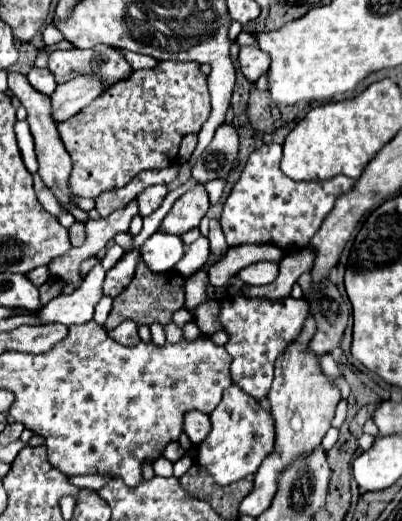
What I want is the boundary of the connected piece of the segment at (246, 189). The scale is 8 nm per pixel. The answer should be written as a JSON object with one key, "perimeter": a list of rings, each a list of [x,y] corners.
{"perimeter":[[[263,144],[243,166],[239,182],[225,200],[221,226],[229,246],[273,244],[273,246],[309,246],[325,216],[333,210],[335,198],[347,194],[355,180],[335,176],[321,182],[293,182],[279,170],[281,144]]]}

